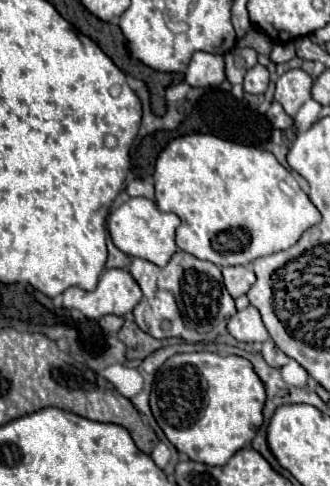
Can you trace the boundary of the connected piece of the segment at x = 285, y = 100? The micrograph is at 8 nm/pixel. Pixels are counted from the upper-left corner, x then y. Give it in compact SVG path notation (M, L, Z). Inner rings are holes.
M291 69L277 79L275 101L283 105L289 117L293 117L297 109L307 99L311 99L311 85L313 85L313 79L303 69Z

